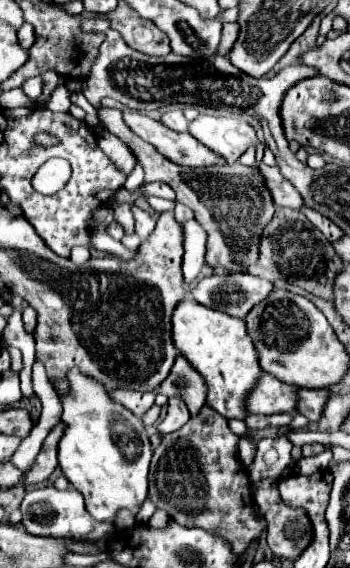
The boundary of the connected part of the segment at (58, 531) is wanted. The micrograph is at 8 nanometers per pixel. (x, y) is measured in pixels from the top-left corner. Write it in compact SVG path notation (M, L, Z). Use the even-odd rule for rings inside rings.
M43 486L43 488L35 488L31 492L25 494L23 502L21 502L21 524L23 528L33 534L33 536L53 536L53 538L75 538L75 540L101 540L105 536L111 536L115 532L113 526L105 524L105 522L93 522L91 514L85 510L83 498L75 488L67 488L67 490L57 490L55 486Z

